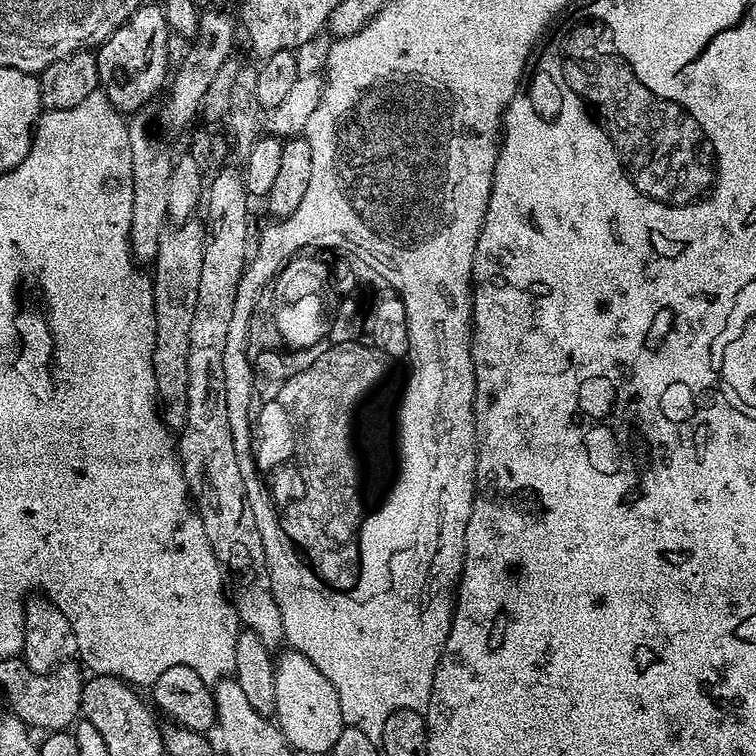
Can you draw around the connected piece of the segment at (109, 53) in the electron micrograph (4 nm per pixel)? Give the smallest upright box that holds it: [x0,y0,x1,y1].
[95,3,170,114]

